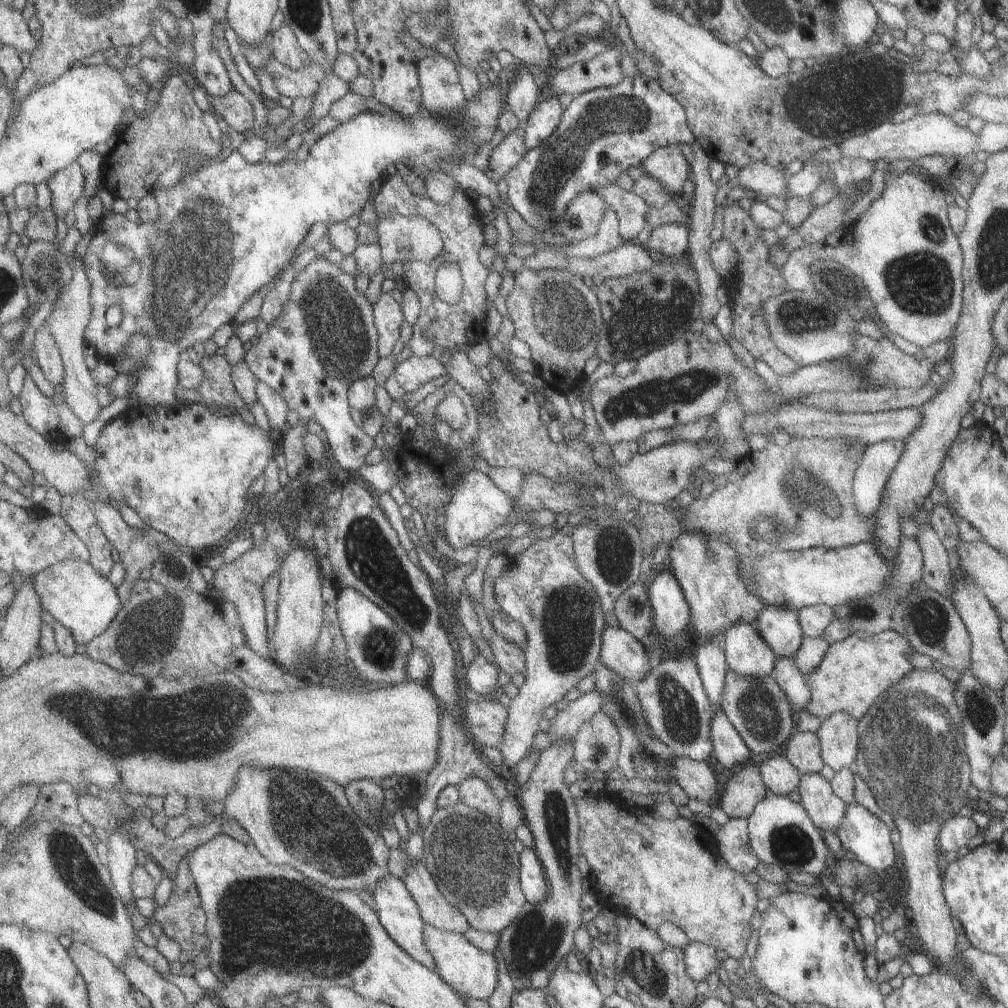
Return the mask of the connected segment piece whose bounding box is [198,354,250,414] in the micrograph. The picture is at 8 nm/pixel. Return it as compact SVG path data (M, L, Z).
M205 354L201 365L207 375L198 392L201 393L206 405L231 408L233 412L236 411L234 414L239 414L242 408L250 409L237 389L234 378L235 368L226 355Z

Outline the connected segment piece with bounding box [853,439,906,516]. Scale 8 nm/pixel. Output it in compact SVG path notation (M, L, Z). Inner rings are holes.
M888 439L866 446L853 478L855 509L874 516L881 505L890 473L904 452L906 439Z

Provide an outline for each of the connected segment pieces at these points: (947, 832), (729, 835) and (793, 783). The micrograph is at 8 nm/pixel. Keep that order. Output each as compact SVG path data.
M958 814L942 825L937 836L937 846L942 852L958 851L962 846L967 846L978 832L983 832L983 830L971 818Z
M731 818L726 824L719 826L714 836L718 852L728 868L743 875L756 868L759 860L749 845L745 819Z
M782 753L757 761L757 765L769 794L789 795L799 786L799 770Z

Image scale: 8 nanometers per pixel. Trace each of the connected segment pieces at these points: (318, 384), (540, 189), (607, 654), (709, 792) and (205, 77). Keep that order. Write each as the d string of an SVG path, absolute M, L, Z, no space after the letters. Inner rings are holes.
M318 256L296 277L286 310L247 352L246 361L259 382L272 385L272 388L283 394L292 410L298 412L301 420L312 419L322 424L331 452L339 464L348 471L354 471L363 468L368 454L378 446L376 437L370 436L362 425L356 422L349 390L357 380L375 373L378 362L382 360L380 333L375 321L375 306L367 294L358 290L357 276L347 274L340 268L340 264L326 258L327 256Z
M638 75L637 77L626 77L622 79L622 82L619 82L616 86L611 87L598 87L582 94L574 96L569 106L563 110L560 122L556 127L556 130L544 139L544 142L541 142L538 146L531 148L526 151L524 158L516 165L513 166L506 174L504 175L504 180L508 185L508 194L506 200L512 202L512 209L519 212L523 219L535 229L538 229L540 232L549 232L552 223L560 218L564 214L569 202L580 193L586 191L596 191L600 187L607 187L608 185L615 184L616 178L620 174L628 172L628 168L631 166L639 166L643 160L646 160L654 150L659 149L660 147L665 147L668 145L676 145L679 142L682 144L692 145L695 142L696 138L690 128L688 128L688 123L685 117L684 107L671 95L662 90L660 83L656 79L646 78L644 75Z
M620 625L603 628L599 662L632 684L641 681L652 667L644 645Z
M676 757L671 762L669 774L690 799L709 801L718 797L721 786L716 782L716 773L707 761Z
M192 9L189 19L194 23L194 50L196 58L195 77L205 87L210 99L221 97L232 92L234 82L230 78L230 72L222 60L222 55L214 48L214 28L216 18L209 10L196 11Z

